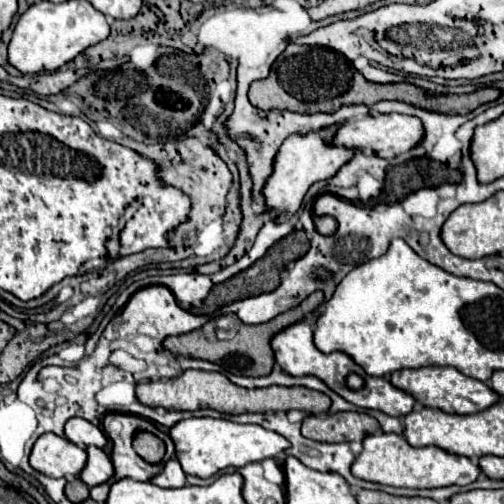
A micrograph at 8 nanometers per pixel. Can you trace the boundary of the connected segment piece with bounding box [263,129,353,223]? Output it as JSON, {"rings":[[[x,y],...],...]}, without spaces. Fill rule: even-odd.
{"rings":[[[321,129],[321,131],[307,133],[307,135],[291,135],[283,141],[283,145],[279,147],[279,151],[275,155],[275,167],[263,187],[265,205],[267,205],[267,211],[273,213],[273,223],[283,223],[293,213],[297,213],[307,189],[315,181],[333,177],[337,173],[337,169],[353,157],[353,151],[349,151],[345,147],[325,145],[331,137],[333,137],[331,129]]]}

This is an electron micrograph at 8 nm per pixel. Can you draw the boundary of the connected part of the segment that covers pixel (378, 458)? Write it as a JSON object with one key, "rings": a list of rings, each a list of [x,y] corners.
{"rings":[[[377,433],[363,439],[363,451],[357,455],[351,473],[359,479],[367,479],[393,487],[445,487],[445,485],[469,485],[479,477],[479,465],[469,457],[453,455],[441,447],[411,447],[403,435]]]}

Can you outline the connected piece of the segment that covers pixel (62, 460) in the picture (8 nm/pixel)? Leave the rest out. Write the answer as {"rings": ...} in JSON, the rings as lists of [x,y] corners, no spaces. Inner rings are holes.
{"rings":[[[53,433],[41,435],[29,455],[29,465],[47,477],[79,475],[87,459],[85,449]]]}

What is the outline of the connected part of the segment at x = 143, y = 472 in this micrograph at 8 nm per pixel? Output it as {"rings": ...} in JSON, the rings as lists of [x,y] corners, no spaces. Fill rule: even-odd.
{"rings":[[[107,413],[107,415],[103,417],[103,421],[101,421],[101,429],[103,429],[103,433],[105,433],[105,435],[111,439],[111,443],[113,443],[113,449],[111,449],[111,463],[113,463],[115,473],[113,473],[113,477],[111,477],[107,483],[101,483],[101,485],[91,487],[91,499],[95,499],[97,503],[105,503],[107,493],[109,493],[109,487],[111,487],[113,481],[123,479],[123,477],[131,477],[131,479],[135,479],[135,481],[149,481],[151,477],[155,477],[155,475],[161,471],[161,467],[163,467],[165,462],[174,458],[176,455],[174,443],[167,437],[167,433],[159,431],[151,421],[147,421],[147,419],[143,419],[143,417],[137,417],[137,415],[123,415],[123,413]],[[141,431],[153,433],[153,435],[157,435],[157,437],[165,443],[166,452],[161,463],[157,463],[157,465],[147,463],[143,457],[139,457],[139,455],[135,453],[135,449],[133,449],[133,439],[135,439],[135,435],[141,433]]]}

